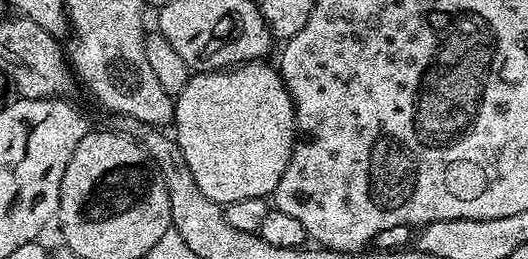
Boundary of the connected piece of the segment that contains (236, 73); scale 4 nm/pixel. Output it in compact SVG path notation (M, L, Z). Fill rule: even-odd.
M259 60L257 62L247 62L241 66L231 66L228 70L207 70L195 73L184 84L182 91L174 98L174 120L172 123L172 137L177 142L192 176L196 176L196 184L200 184L200 192L208 196L208 200L225 204L232 200L248 200L248 196L266 198L273 195L276 184L280 184L280 176L284 176L284 168L288 168L288 160L294 151L294 139L296 131L294 129L294 101L284 84L281 73L269 66L269 61Z

